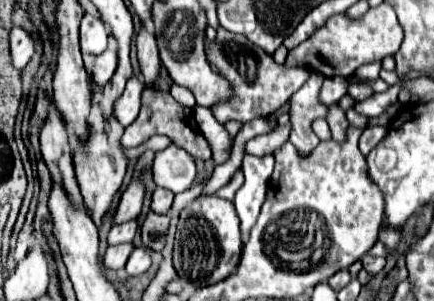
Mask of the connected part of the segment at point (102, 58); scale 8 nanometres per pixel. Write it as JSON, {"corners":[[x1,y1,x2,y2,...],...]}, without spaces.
{"corners":[[107,48,103,54,99,54,95,58,95,64,93,64,93,70,91,70,93,82,97,86,105,86,111,80,115,68,117,68,117,50,115,48]]}

